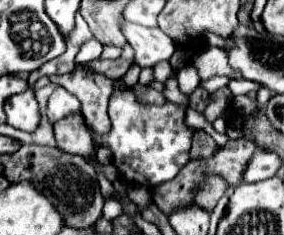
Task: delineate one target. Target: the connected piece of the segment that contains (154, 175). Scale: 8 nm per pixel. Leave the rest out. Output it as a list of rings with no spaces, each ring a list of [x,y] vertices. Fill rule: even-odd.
[[[130,89],[116,93],[108,107],[112,129],[108,135],[94,135],[96,145],[108,145],[112,149],[112,161],[118,167],[120,179],[126,185],[156,187],[170,181],[190,161],[190,139],[192,129],[184,123],[184,107],[166,103],[166,107],[140,105]]]

